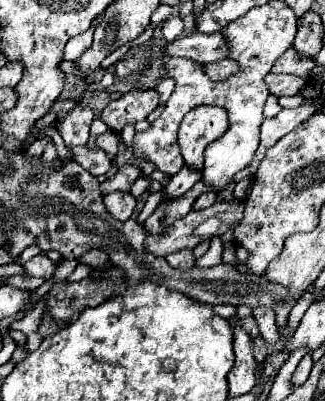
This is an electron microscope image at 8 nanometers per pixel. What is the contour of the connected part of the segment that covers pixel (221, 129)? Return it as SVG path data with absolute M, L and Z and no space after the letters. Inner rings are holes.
M203 105L183 117L179 127L179 147L185 165L191 169L203 169L203 151L209 143L219 139L229 127L225 109Z

